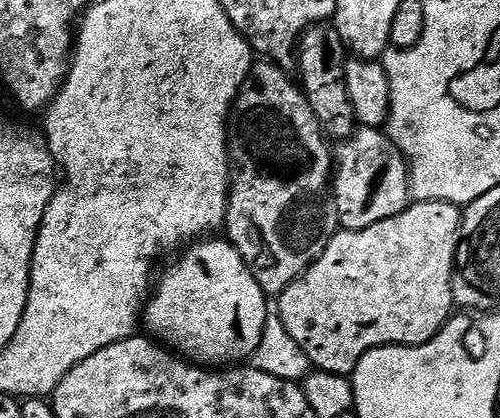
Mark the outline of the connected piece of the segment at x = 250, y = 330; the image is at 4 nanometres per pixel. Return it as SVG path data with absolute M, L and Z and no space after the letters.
M225 238L202 239L186 247L177 258L162 276L160 273L146 303L143 324L149 327L148 335L198 366L237 366L248 361L263 338L265 319L271 311L271 304L243 258Z

